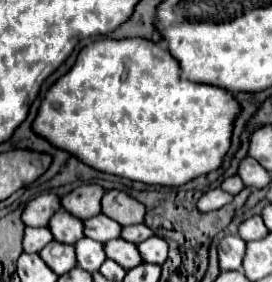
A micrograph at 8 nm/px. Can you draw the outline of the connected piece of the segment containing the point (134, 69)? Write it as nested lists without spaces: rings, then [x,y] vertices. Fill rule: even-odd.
[[[98,39],[88,43],[78,53],[72,69],[48,87],[32,129],[56,149],[70,153],[96,171],[146,185],[180,187],[220,167],[230,147],[232,123],[238,111],[240,105],[228,91],[182,81],[176,59],[160,45],[146,39]]]

